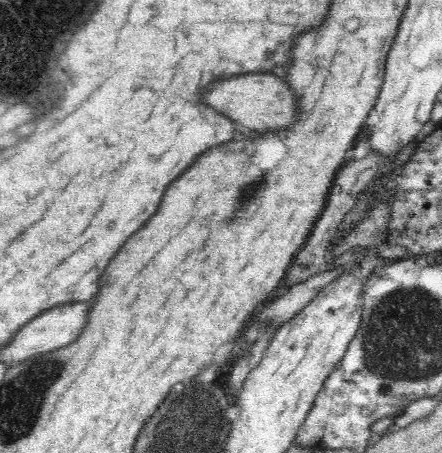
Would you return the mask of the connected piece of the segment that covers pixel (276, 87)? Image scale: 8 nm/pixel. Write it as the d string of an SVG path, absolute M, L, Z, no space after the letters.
M247 73L247 75L213 81L203 93L203 103L209 107L215 107L215 111L223 113L231 121L257 131L281 129L281 127L285 129L295 121L293 91L279 77L265 75L265 73Z

